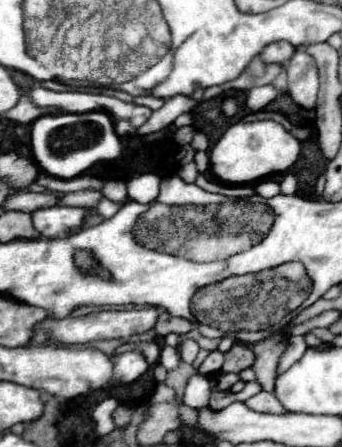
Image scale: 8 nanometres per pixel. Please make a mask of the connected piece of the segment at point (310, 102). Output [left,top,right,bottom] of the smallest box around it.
[286,50,318,110]

